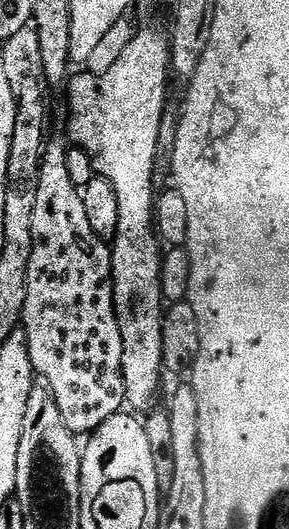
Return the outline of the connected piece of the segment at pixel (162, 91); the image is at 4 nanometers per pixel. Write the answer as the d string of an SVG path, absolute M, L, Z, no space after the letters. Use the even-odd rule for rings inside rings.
M139 27L124 54L121 54L107 73L97 76L87 70L79 72L79 76L69 77L68 87L65 89L66 100L70 103L68 140L73 147L85 150L88 158L92 158L95 173L112 182L112 190L116 190L116 198L120 198L120 226L116 226L116 238L112 242L112 278L116 322L120 326L120 338L124 342L122 373L126 387L126 404L131 409L150 410L155 407L154 399L158 396L158 387L162 384L162 376L164 377L164 343L161 338L164 301L160 284L164 252L160 247L158 230L154 226L156 191L153 186L153 164L156 162L161 119L168 107L166 79L172 76L170 36L158 28Z

